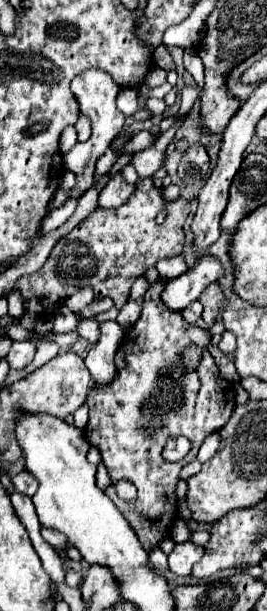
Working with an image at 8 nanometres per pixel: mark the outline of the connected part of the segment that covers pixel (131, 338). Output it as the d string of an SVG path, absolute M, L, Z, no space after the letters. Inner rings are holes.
M159 277L147 289L141 317L127 329L123 343L115 355L115 377L105 385L93 385L87 395L89 423L85 427L85 439L99 449L109 471L111 485L105 489L105 493L117 505L129 525L135 527L141 545L149 553L155 547L161 547L161 541L171 533L175 515L165 515L165 511L167 505L173 505L173 509L177 505L175 489L183 463L195 461L203 439L209 433L219 431L235 409L235 391L231 391L229 381L219 377L219 369L207 349L207 345L211 343L211 333L187 323L181 311L171 311L161 301L161 293L167 281L169 279ZM189 345L203 347L203 355L195 371L183 371L181 363L181 353ZM205 381L215 381L215 421L199 421L199 411L195 409L201 391L199 387L205 385ZM221 407L227 407L227 411L221 411ZM179 435L185 435L193 447L183 463L169 463L163 459L161 451L169 439ZM117 479L129 479L135 483L135 505L129 505L117 497L113 487Z

